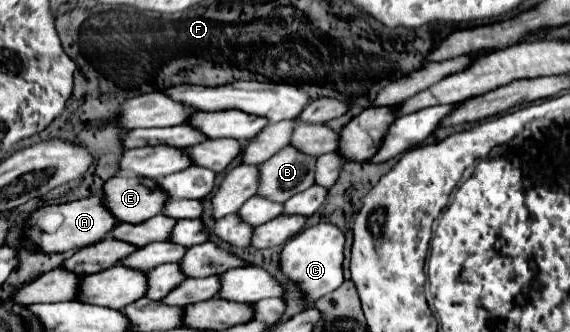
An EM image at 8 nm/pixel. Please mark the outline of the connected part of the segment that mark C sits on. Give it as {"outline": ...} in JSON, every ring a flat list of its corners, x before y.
{"outline":[[320,222,312,228,306,228,298,232,298,236,290,238,288,244,284,246,280,254,282,272,290,276,290,280,294,280,308,294,310,302,314,302,326,292,334,292,344,282,344,270,342,270,344,244,346,244,346,236,336,224]]}

